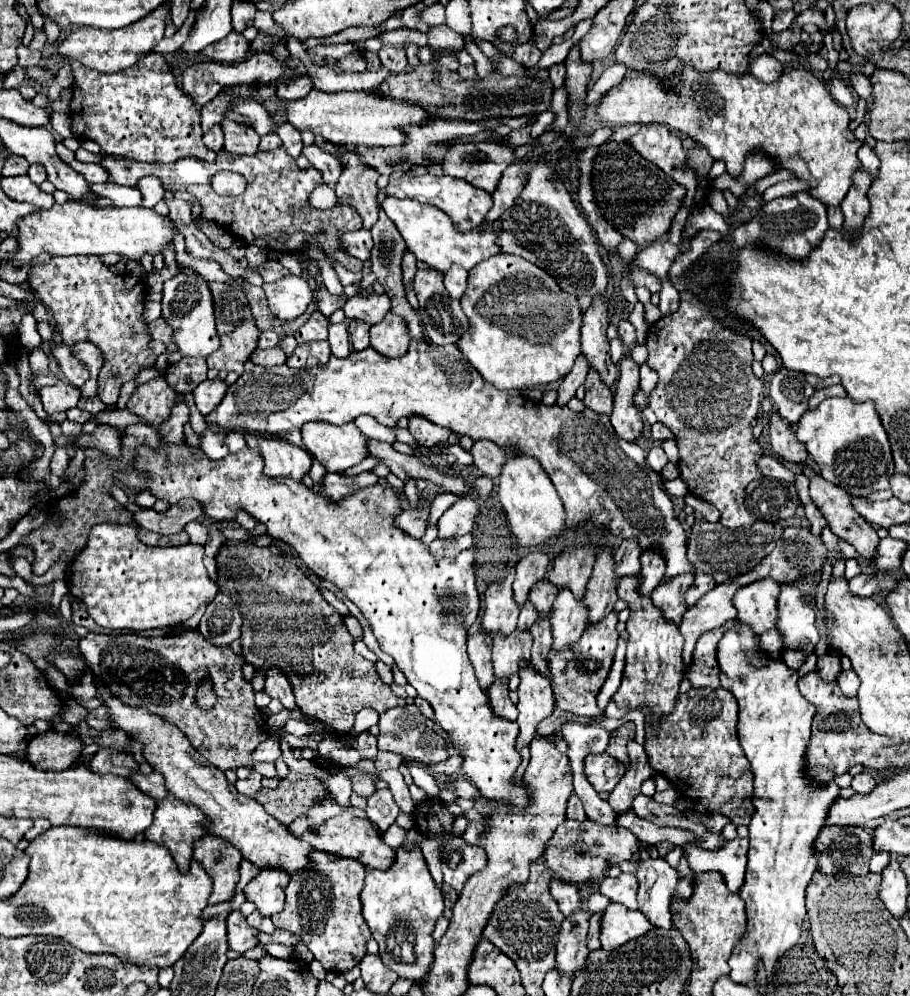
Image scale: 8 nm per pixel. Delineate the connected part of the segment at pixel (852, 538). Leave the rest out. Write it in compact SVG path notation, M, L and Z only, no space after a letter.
M804 467L804 475L810 479L810 497L812 497L812 501L818 505L818 509L826 515L828 527L830 527L840 539L844 539L846 543L854 545L854 549L860 553L860 557L864 557L864 559L874 559L874 549L878 547L878 541L880 541L880 539L878 539L878 535L876 535L876 529L874 529L866 519L862 519L862 517L854 511L848 493L846 493L842 487L832 485L830 481L824 481L824 479L822 479L820 475L816 475L810 467Z

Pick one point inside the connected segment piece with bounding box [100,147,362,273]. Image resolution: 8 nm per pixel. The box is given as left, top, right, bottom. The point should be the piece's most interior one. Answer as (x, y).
(273, 213)

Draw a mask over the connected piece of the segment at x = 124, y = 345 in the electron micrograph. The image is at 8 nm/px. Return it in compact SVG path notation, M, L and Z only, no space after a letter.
M52 257L48 263L34 265L28 271L28 283L52 311L66 345L90 341L104 353L106 367L98 377L102 403L114 405L122 383L132 381L140 369L156 363L156 355L148 349L152 337L144 321L144 279L132 273L114 275L98 257Z

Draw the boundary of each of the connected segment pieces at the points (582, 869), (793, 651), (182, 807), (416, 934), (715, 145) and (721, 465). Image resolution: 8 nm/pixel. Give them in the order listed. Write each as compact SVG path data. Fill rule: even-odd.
M566 819L556 829L556 845L548 845L544 853L546 865L564 881L570 883L586 883L592 881L612 865L630 861L630 857L638 851L638 839L628 829L622 829L618 825L598 825L590 819L578 823L572 819Z
M780 585L780 589L776 629L782 633L786 643L782 661L790 669L798 669L820 639L816 609L812 595L802 593L796 585Z
M164 797L160 801L156 801L156 809L154 809L154 821L150 825L150 829L146 829L146 841L152 841L152 843L158 843L158 845L164 845L174 861L178 863L178 869L182 873L188 871L190 867L190 859L192 859L192 847L194 847L194 841L202 839L208 831L206 827L202 827L202 821L204 821L204 813L196 807L196 805L186 805L184 801L178 801L176 797Z
M414 845L410 849L398 847L394 865L388 871L368 871L364 879L364 889L360 891L362 901L362 917L366 919L372 937L380 945L378 955L382 957L384 965L398 973L404 979L420 979L428 973L432 963L432 951L434 951L434 939L432 929L436 919L444 911L442 901L442 889L434 883L420 845ZM402 947L412 947L414 959L402 961Z
M682 65L678 85L668 83L668 91L666 83L650 73L626 71L622 83L604 95L596 113L610 125L660 123L690 135L714 161L724 161L734 177L742 173L748 151L764 149L784 169L810 183L810 195L828 207L842 203L852 185L852 173L860 169L856 151L862 143L848 131L846 107L838 105L826 85L806 67L788 67L774 83L762 83L750 73L732 75L722 69L702 73L692 65Z
M690 291L680 295L680 309L656 321L648 331L646 347L650 351L646 365L658 373L658 383L650 393L650 409L676 437L680 451L678 469L690 493L708 501L720 511L720 523L728 529L752 525L756 519L744 505L744 491L750 481L760 479L758 459L764 455L752 437L752 421L760 409L764 385L752 373L752 341L730 329L724 329L706 309L706 305Z

